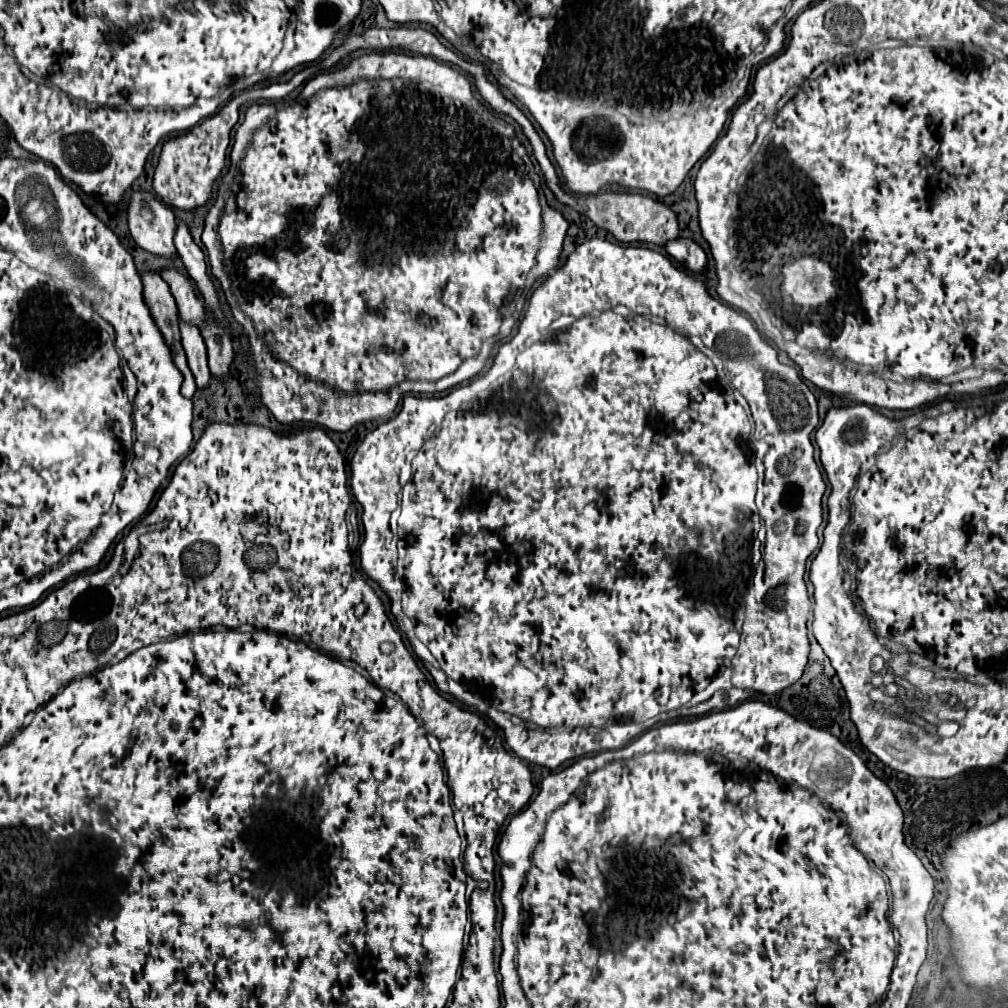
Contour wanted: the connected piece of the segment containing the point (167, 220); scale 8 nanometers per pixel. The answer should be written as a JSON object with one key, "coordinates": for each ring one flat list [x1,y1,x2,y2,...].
{"coordinates":[[135,190,127,204,127,222,133,240,147,252,163,258,177,254,173,246,175,214,171,206,161,202,155,194]]}

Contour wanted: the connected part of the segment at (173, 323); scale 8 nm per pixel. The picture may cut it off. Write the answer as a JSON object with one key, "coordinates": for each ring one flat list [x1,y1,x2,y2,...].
{"coordinates":[[147,270,141,274,143,280,143,296,145,302,149,304,149,310,161,330,161,334,165,336,165,342,169,344,171,352,173,352,173,362,177,364,177,368,183,374,183,386,181,386,181,394,185,398,193,398,197,386,195,386,195,378,187,366,187,358,181,346,181,336,179,336,179,326,177,326,177,304,175,298,167,286,167,282,161,278,161,274]]}

